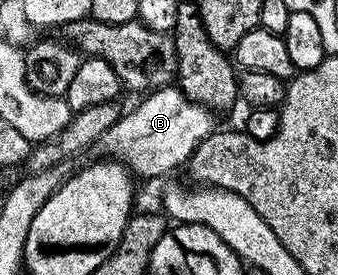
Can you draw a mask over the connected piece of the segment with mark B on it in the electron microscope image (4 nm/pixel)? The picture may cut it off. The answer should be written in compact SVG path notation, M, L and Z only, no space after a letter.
M178 85L163 86L152 90L136 110L124 113L103 135L95 141L94 153L113 156L123 163L132 175L159 178L177 166L182 167L192 152L216 129L212 111L191 102L180 92Z

